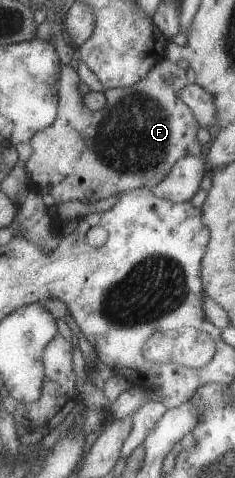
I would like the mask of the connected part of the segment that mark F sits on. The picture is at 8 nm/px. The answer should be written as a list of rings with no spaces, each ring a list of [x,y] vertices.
[[[166,59],[158,62],[148,76],[132,86],[105,91],[109,103],[102,110],[91,110],[80,94],[80,74],[74,63],[62,65],[59,92],[59,115],[52,126],[32,138],[32,158],[27,168],[34,189],[51,194],[55,204],[79,200],[94,204],[127,191],[156,188],[187,156],[200,156],[204,145],[198,140],[200,123],[194,111],[182,100],[180,92],[188,86],[188,74],[177,63]]]

